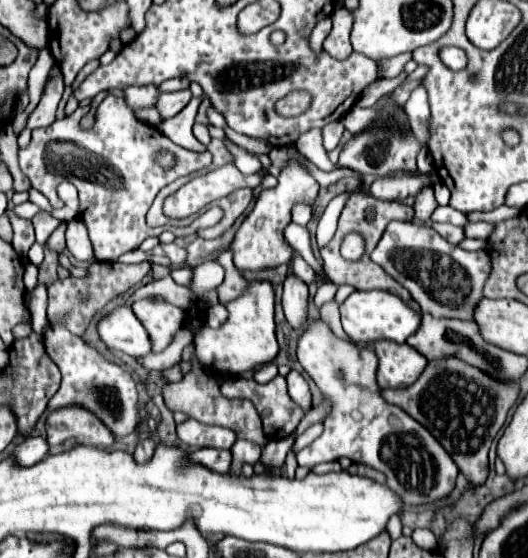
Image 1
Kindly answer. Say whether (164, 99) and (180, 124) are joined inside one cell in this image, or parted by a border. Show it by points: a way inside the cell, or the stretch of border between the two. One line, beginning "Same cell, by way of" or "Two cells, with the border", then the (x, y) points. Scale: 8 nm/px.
Two cells, with the border (163, 121), (178, 115), (187, 107), (192, 98)

